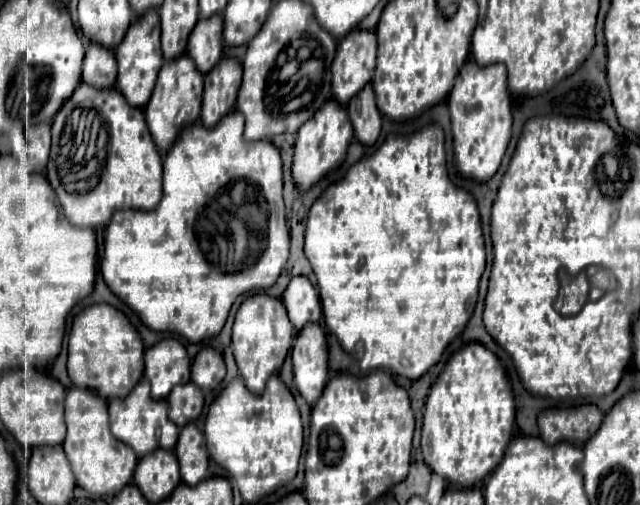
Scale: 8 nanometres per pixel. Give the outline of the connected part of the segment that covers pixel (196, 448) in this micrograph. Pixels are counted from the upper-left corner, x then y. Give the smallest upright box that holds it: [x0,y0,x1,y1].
[175,421,209,485]

